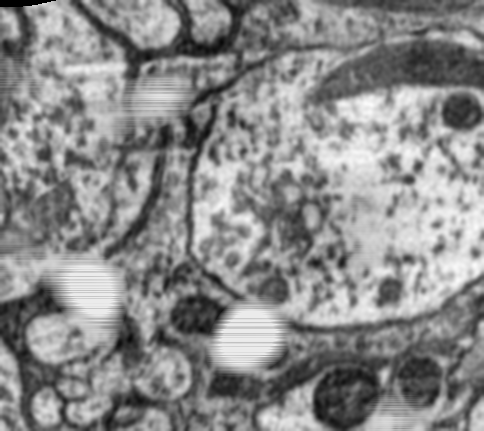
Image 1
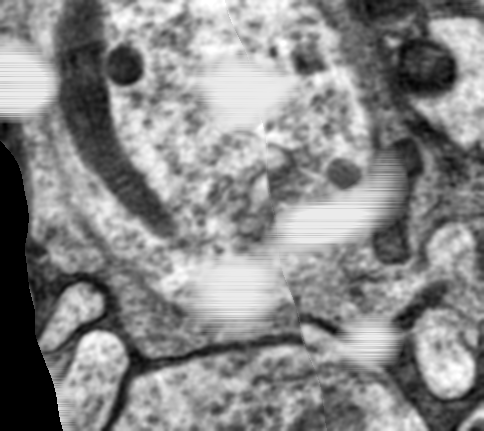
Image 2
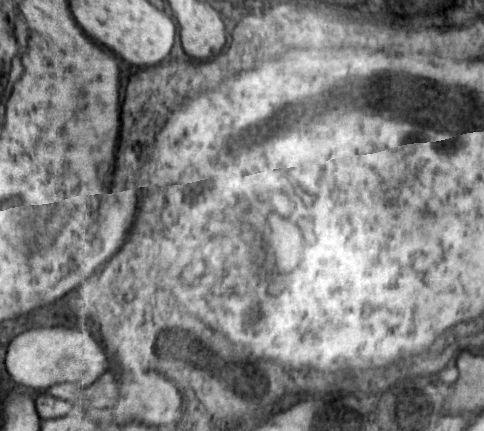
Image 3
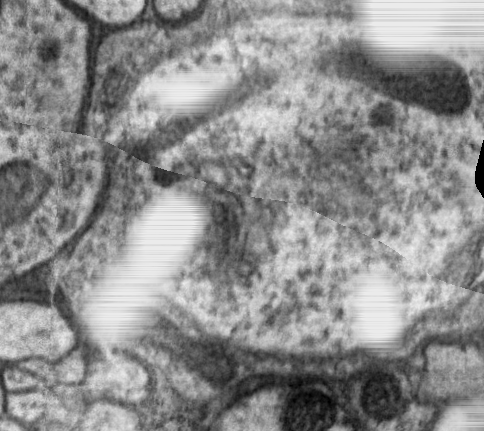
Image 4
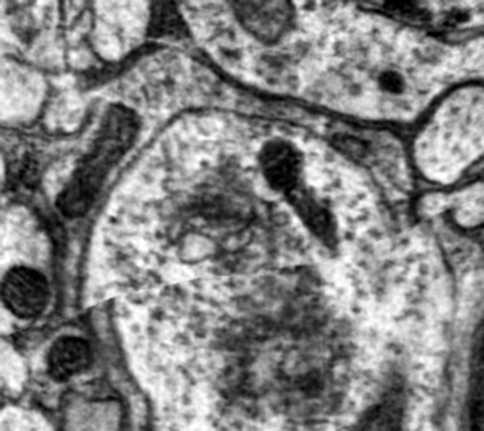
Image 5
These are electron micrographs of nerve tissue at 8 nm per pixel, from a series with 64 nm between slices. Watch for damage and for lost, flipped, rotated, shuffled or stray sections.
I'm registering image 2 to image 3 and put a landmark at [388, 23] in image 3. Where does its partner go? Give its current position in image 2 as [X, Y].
[15, 129]

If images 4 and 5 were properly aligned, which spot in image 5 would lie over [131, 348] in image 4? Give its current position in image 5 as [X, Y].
[99, 116]

